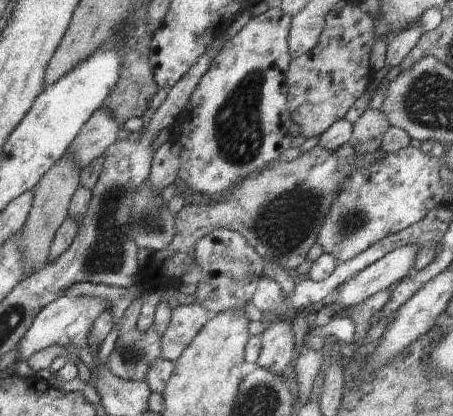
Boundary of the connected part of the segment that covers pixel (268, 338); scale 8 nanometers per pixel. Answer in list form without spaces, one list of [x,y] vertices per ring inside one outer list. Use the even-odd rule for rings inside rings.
[[[278,317],[269,324],[262,335],[262,349],[257,366],[266,368],[273,374],[281,374],[295,357],[295,337],[293,320]]]

